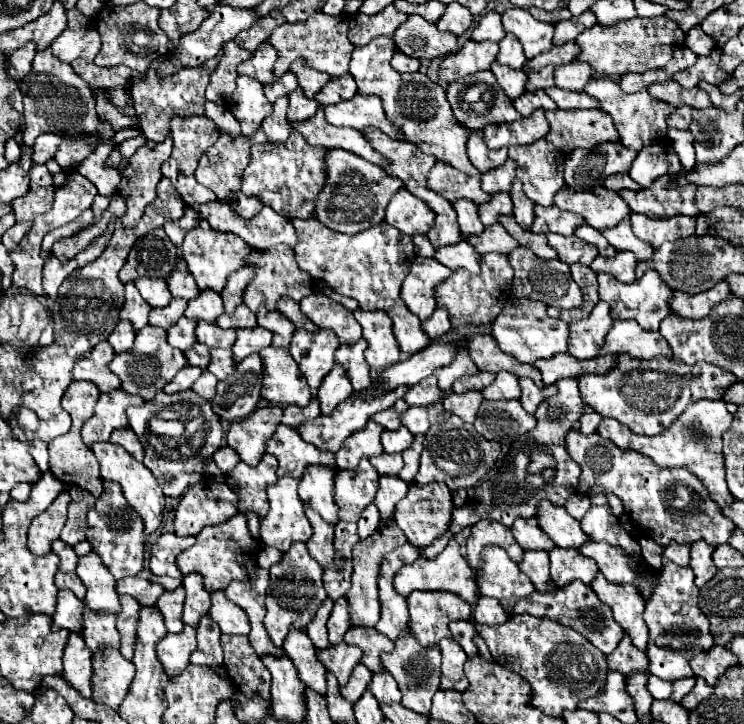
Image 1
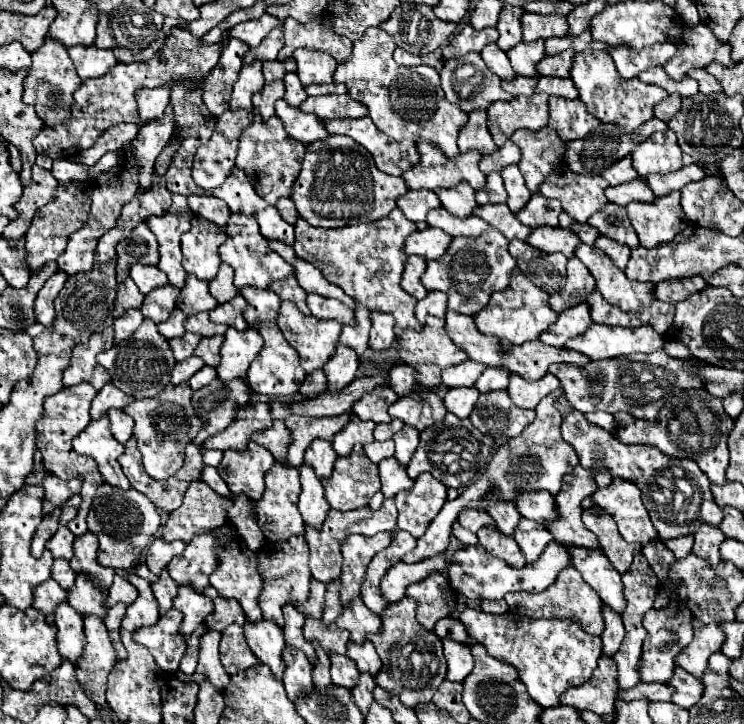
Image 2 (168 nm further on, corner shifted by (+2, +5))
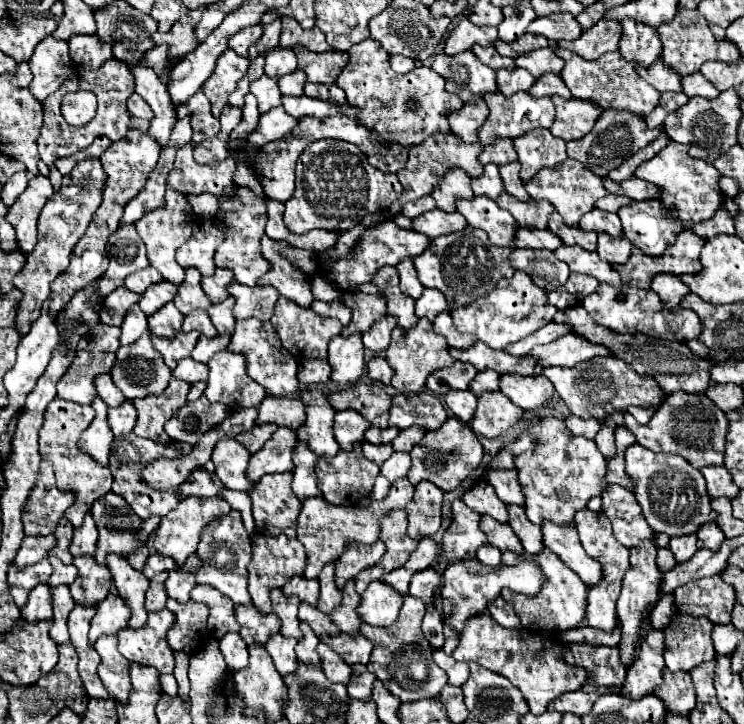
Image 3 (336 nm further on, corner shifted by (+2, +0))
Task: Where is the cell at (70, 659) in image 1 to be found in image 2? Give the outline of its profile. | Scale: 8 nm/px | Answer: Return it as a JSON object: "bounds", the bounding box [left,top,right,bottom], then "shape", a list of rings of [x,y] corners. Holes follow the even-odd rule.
{"bounds":[56,603,86,665],"shape":[[[62,603],[56,607],[56,627],[58,627],[58,651],[64,661],[70,661],[76,665],[78,657],[82,655],[82,649],[86,645],[84,629],[82,629],[82,617],[70,609],[70,605]]]}

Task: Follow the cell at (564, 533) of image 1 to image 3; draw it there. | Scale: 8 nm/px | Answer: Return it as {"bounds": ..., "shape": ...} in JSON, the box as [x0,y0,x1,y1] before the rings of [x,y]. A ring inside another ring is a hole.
{"bounds":[486,464,524,506],"shape":[[[490,464],[486,466],[486,482],[494,486],[498,498],[504,504],[518,504],[524,506],[524,496],[518,484],[516,470],[490,470]]]}

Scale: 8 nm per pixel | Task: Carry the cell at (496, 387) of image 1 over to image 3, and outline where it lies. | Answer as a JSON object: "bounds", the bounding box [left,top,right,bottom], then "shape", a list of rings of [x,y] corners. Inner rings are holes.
{"bounds":[470,370,500,396],"shape":[[[482,370],[474,376],[474,382],[470,382],[470,392],[474,392],[476,396],[482,396],[484,392],[494,392],[498,390],[498,378],[500,374],[494,370]]]}

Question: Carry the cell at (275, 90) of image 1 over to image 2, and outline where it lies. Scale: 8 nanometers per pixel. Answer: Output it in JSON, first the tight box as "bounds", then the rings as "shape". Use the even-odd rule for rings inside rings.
{"bounds":[264,57,296,83],"shape":[[[290,57],[286,61],[266,61],[264,63],[264,79],[266,83],[282,79],[286,73],[292,73],[296,69],[296,61]]]}

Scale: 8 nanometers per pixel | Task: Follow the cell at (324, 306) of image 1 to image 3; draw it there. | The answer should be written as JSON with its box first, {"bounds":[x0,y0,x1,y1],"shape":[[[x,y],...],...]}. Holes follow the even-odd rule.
{"bounds":[312,300,350,326],"shape":[[[314,300],[312,302],[312,310],[320,316],[330,316],[330,318],[338,318],[344,326],[348,326],[350,322],[350,308],[338,300],[338,302],[322,302],[322,300]]]}

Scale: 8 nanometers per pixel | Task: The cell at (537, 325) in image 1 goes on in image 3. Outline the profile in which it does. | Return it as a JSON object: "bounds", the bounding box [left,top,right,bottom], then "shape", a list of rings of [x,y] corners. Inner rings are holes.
{"bounds":[450,270,556,350],"shape":[[[516,270],[512,278],[500,280],[494,290],[484,298],[478,298],[478,302],[472,302],[470,306],[462,308],[450,308],[450,316],[458,332],[470,332],[480,342],[484,342],[486,346],[494,346],[496,350],[504,350],[508,344],[518,342],[528,334],[536,332],[538,328],[548,324],[554,314],[556,308],[548,304],[546,292],[538,288],[524,270]]]}

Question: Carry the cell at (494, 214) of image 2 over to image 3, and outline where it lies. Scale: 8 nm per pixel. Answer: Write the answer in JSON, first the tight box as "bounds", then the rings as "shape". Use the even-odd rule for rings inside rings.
{"bounds":[456,196,518,246],"shape":[[[474,196],[472,200],[458,198],[456,210],[466,218],[472,228],[484,230],[494,246],[512,246],[518,224],[506,210],[496,206],[494,200],[478,196]]]}

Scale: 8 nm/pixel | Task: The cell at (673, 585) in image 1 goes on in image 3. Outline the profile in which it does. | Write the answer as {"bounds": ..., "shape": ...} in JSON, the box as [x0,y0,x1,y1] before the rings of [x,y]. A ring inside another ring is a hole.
{"bounds":[620,630,664,700],"shape":[[[652,630],[642,642],[640,656],[628,670],[620,694],[634,700],[652,694],[654,688],[662,684],[662,668],[664,668],[662,654],[664,654],[664,634],[662,630]]]}

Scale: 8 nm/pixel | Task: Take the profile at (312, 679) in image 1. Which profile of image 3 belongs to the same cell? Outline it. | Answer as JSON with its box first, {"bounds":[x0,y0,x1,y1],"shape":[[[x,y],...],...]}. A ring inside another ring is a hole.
{"bounds":[270,590,302,640],"shape":[[[272,590],[270,594],[274,606],[272,610],[280,616],[282,620],[282,628],[280,628],[280,634],[286,636],[286,638],[296,638],[300,640],[302,638],[302,632],[298,628],[298,604],[300,600],[296,596],[286,596],[282,590]]]}

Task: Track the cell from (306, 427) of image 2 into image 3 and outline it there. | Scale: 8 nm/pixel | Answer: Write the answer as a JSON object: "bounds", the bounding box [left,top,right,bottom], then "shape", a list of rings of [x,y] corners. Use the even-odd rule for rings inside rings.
{"bounds":[248,428,298,484],"shape":[[[278,428],[274,436],[266,442],[266,446],[250,456],[248,464],[248,478],[250,482],[258,484],[264,474],[276,474],[276,472],[292,472],[294,462],[292,462],[292,450],[296,446],[298,438],[294,430]]]}

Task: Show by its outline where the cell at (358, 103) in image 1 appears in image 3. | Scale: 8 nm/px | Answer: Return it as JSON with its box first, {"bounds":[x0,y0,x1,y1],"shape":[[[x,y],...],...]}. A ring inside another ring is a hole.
{"bounds":[282,96,342,118],"shape":[[[284,96],[282,106],[294,118],[302,118],[302,116],[324,118],[324,116],[332,116],[332,114],[342,114],[338,110],[338,106],[334,106],[332,102],[322,102],[318,98],[308,98],[308,96],[298,96],[298,98]]]}

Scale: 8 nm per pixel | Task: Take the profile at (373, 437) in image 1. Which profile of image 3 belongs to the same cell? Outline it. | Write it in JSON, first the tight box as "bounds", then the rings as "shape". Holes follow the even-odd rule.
{"bounds":[334,410,370,450],"shape":[[[356,410],[336,412],[334,418],[334,436],[342,450],[352,450],[356,442],[364,440],[364,432],[370,428],[370,422],[362,418]]]}

